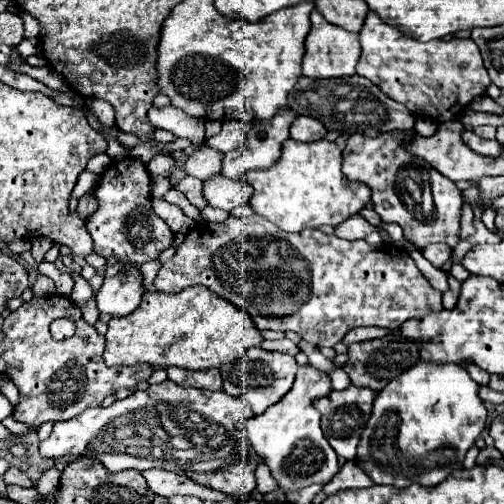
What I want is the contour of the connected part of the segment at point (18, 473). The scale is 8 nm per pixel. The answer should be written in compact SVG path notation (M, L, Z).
M9 467L5 473L5 483L7 485L19 485L19 487L35 487L35 483L17 467Z

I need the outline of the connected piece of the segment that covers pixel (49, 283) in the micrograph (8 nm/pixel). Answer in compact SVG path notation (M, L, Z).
M39 275L39 277L35 279L35 283L33 283L31 289L33 289L35 295L43 297L43 295L55 293L55 283L53 283L53 279L49 279L49 277L45 277L45 275Z

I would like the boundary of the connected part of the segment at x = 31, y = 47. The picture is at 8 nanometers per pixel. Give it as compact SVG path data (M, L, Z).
M25 39L25 41L21 41L21 43L17 45L17 51L19 51L21 55L25 55L25 57L37 55L37 53L39 53L39 41L37 41L37 39Z

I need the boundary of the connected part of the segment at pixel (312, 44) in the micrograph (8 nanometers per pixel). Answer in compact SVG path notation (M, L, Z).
M315 9L311 13L311 31L305 39L305 57L303 57L303 75L311 79L331 79L331 77L345 77L355 73L355 65L361 55L359 33L351 33L343 27L331 25L325 17Z

